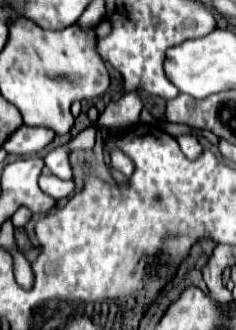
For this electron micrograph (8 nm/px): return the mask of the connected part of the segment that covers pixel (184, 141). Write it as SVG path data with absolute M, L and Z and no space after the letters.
M190 133L176 137L176 141L178 141L182 153L184 153L188 159L196 159L196 157L202 153L202 145L200 145L198 139L196 139L194 135L190 135Z

